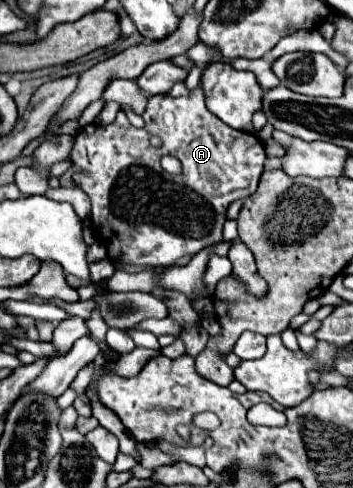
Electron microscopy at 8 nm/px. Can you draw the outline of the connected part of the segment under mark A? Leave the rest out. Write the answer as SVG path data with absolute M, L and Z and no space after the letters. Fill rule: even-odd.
M177 83L171 91L167 91L165 95L155 95L151 97L149 101L149 107L143 115L145 119L145 127L143 129L135 129L129 119L125 117L123 111L117 113L117 119L111 123L111 125L87 125L83 127L75 137L73 137L73 147L69 151L69 159L71 159L71 165L73 167L79 167L79 169L85 169L87 173L73 173L73 181L77 183L77 187L81 187L89 199L91 199L91 205L93 205L93 211L91 211L91 221L95 225L95 231L99 235L101 241L105 241L107 245L107 251L109 251L109 257L113 257L115 261L123 261L123 263L131 263L131 265L173 265L179 257L185 257L185 255L193 255L193 253L199 253L201 249L209 247L209 245L215 245L215 243L221 243L221 229L223 229L223 223L227 219L227 207L235 201L235 199L243 199L243 197L249 197L253 195L253 191L257 189L259 185L259 177L263 173L263 167L265 167L265 147L263 143L251 135L251 133L243 133L243 131L237 131L237 129L231 129L229 125L221 123L215 115L209 115L207 107L205 107L205 95L201 91L201 87L193 89L193 91L187 91L187 87L183 83ZM153 135L159 135L163 145L161 149L155 149L151 147L149 139ZM163 155L173 155L181 161L181 173L179 175L169 175L163 171L161 167L161 157Z

